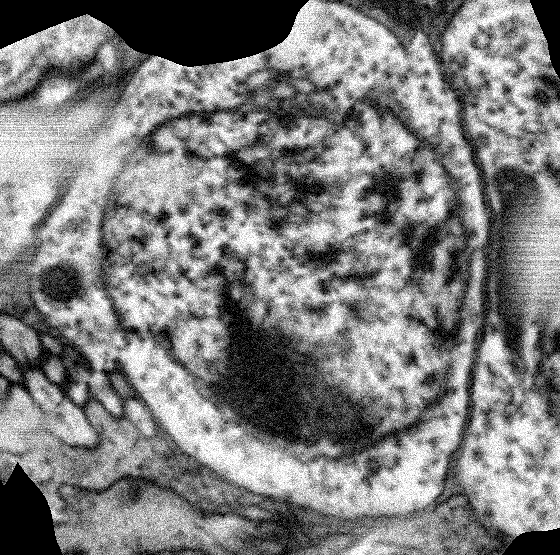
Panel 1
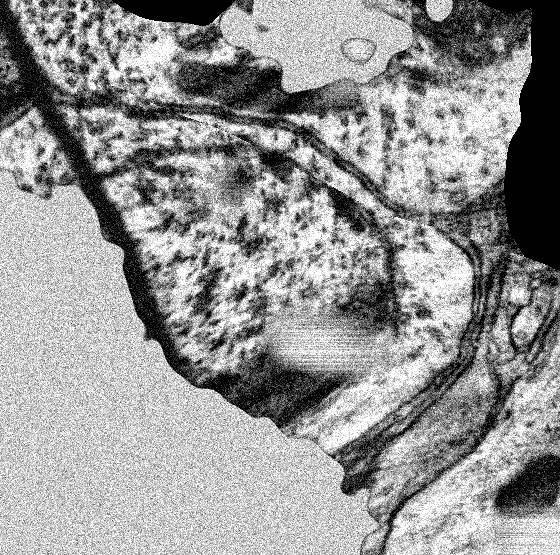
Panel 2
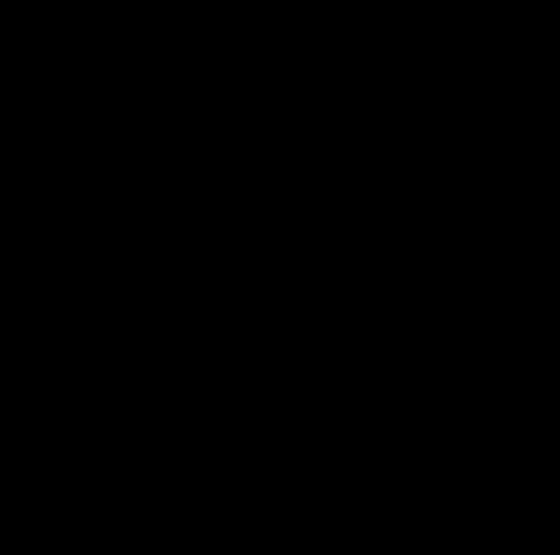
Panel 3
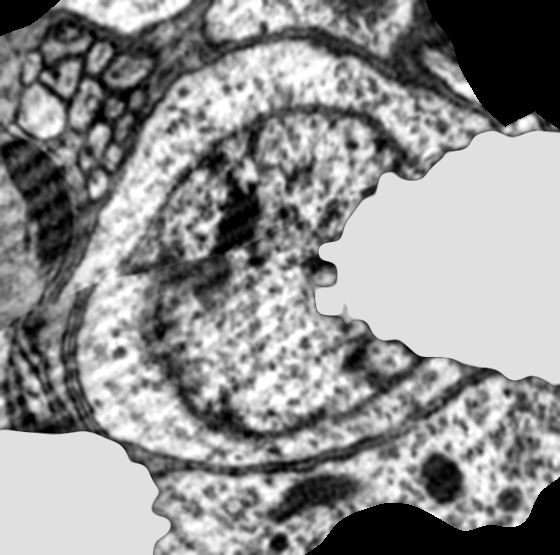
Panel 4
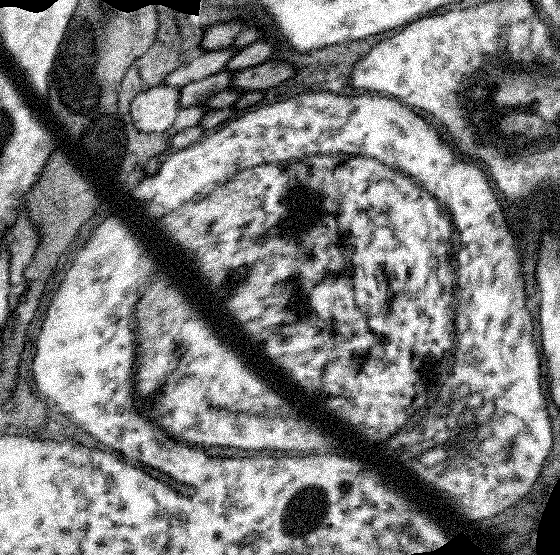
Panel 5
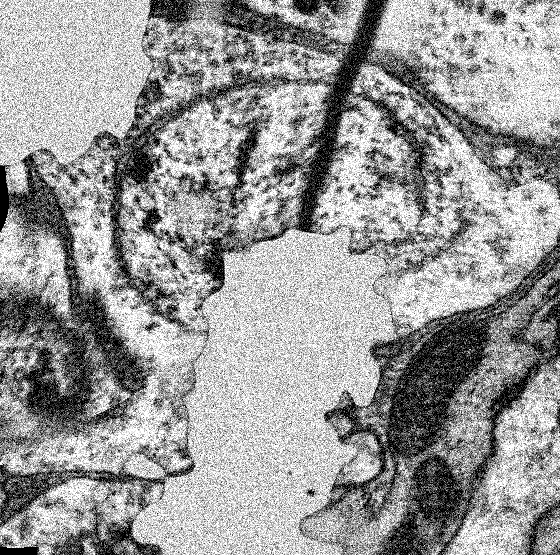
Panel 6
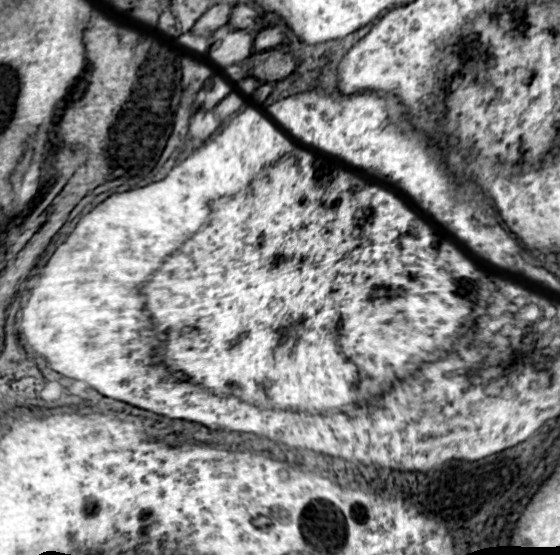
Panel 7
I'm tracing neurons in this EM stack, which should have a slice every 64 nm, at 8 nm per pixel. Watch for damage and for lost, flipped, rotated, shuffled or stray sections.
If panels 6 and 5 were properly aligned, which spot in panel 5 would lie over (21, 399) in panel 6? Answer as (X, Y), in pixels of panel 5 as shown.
(502, 91)

